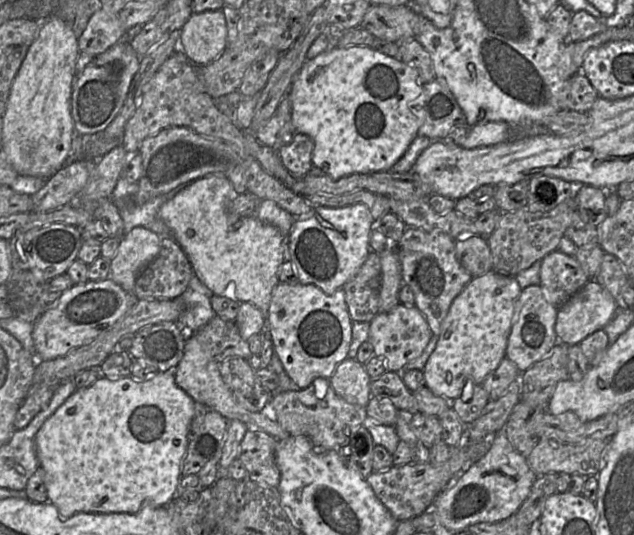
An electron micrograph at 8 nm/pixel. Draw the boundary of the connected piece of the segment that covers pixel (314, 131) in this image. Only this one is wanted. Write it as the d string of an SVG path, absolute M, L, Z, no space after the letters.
M331 46L315 58L307 60L289 88L289 98L291 103L291 121L295 131L308 135L313 141L312 164L322 169L325 175L333 179L356 173L390 172L391 167L404 155L412 141L418 136L418 130L424 121L423 84L419 81L418 70L397 58L380 53L372 47L353 46L339 48Z

